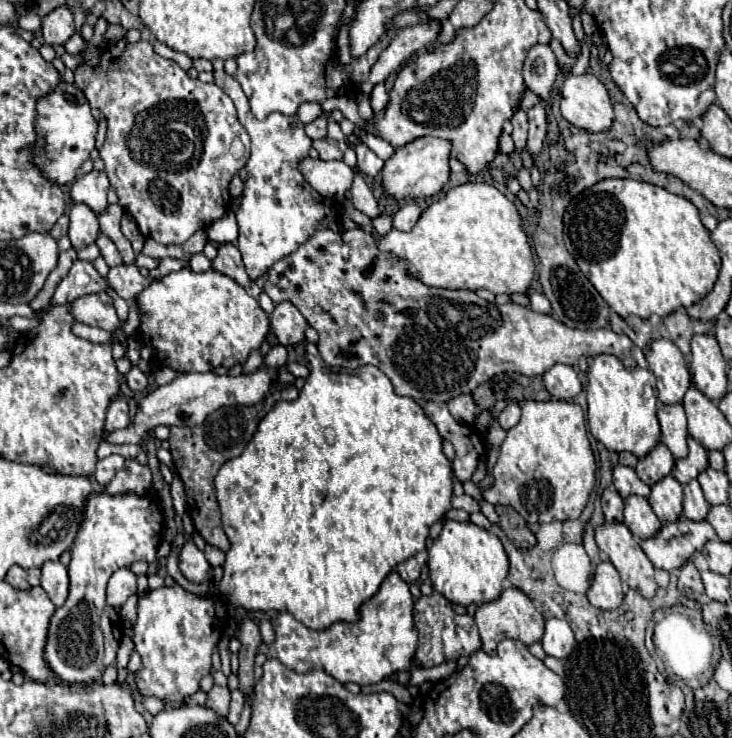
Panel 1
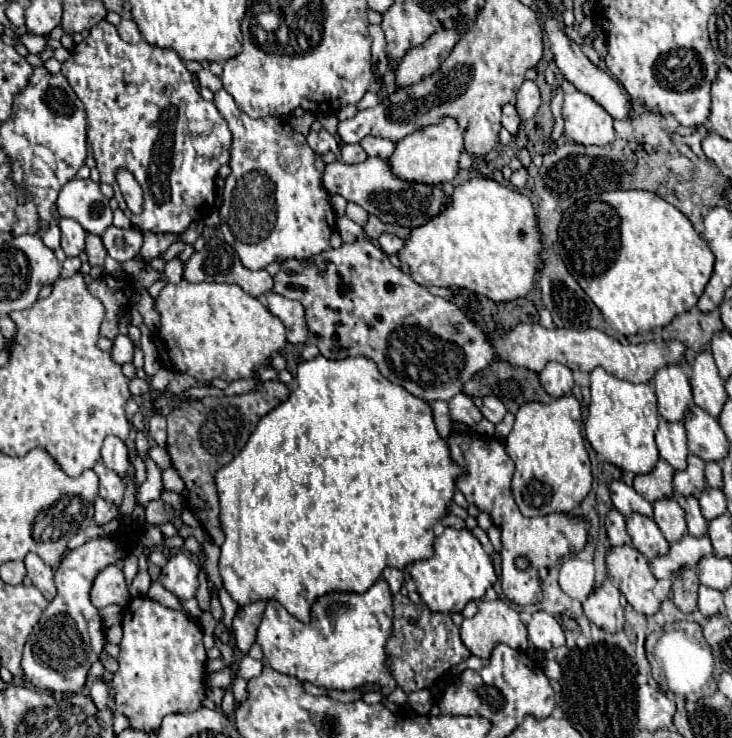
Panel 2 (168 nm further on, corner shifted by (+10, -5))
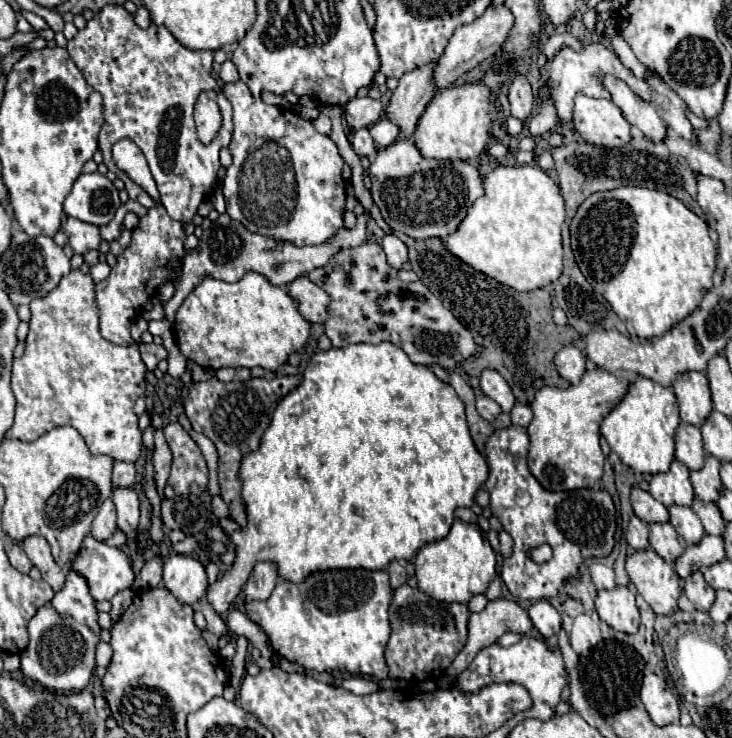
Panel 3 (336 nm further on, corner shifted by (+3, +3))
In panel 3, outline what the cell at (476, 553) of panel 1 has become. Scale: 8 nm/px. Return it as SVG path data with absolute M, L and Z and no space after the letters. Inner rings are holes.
M455 518L447 538L425 544L415 556L415 578L419 590L441 602L467 602L473 594L483 594L495 578L495 552L479 524Z

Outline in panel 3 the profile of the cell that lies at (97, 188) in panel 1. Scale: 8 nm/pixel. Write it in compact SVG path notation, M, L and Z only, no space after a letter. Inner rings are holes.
M95 172L81 174L77 178L71 194L65 198L63 210L71 218L103 226L113 220L119 206L119 194L113 182L107 176Z

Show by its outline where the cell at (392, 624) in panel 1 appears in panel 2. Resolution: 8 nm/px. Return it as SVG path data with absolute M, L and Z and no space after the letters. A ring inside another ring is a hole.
M380 578L364 594L330 592L328 596L318 598L312 606L312 620L308 624L298 622L276 600L270 600L258 626L256 642L264 652L264 666L294 676L300 682L336 690L354 690L376 682L382 694L390 694L396 688L386 654L386 642L392 634L392 618L392 594L388 582Z

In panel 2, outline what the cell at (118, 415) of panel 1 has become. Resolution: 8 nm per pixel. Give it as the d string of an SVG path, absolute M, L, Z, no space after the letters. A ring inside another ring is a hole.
M106 436L104 446L102 446L102 460L108 468L118 472L120 476L126 476L128 472L128 450L126 444L118 436Z

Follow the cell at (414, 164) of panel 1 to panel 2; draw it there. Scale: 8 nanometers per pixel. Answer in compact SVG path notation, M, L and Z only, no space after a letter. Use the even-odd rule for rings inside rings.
M442 120L432 128L416 130L412 136L400 140L388 164L392 168L392 174L398 176L400 180L438 186L450 182L458 174L458 158L462 154L462 142L464 142L462 128L456 124L456 120Z

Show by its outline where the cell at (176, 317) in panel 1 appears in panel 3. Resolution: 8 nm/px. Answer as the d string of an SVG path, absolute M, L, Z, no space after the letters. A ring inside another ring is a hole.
M247 272L233 284L205 278L179 306L173 328L185 358L201 368L261 366L275 372L287 362L289 354L303 348L309 340L311 322L301 316L297 306L297 300L285 288L273 286L257 272Z

